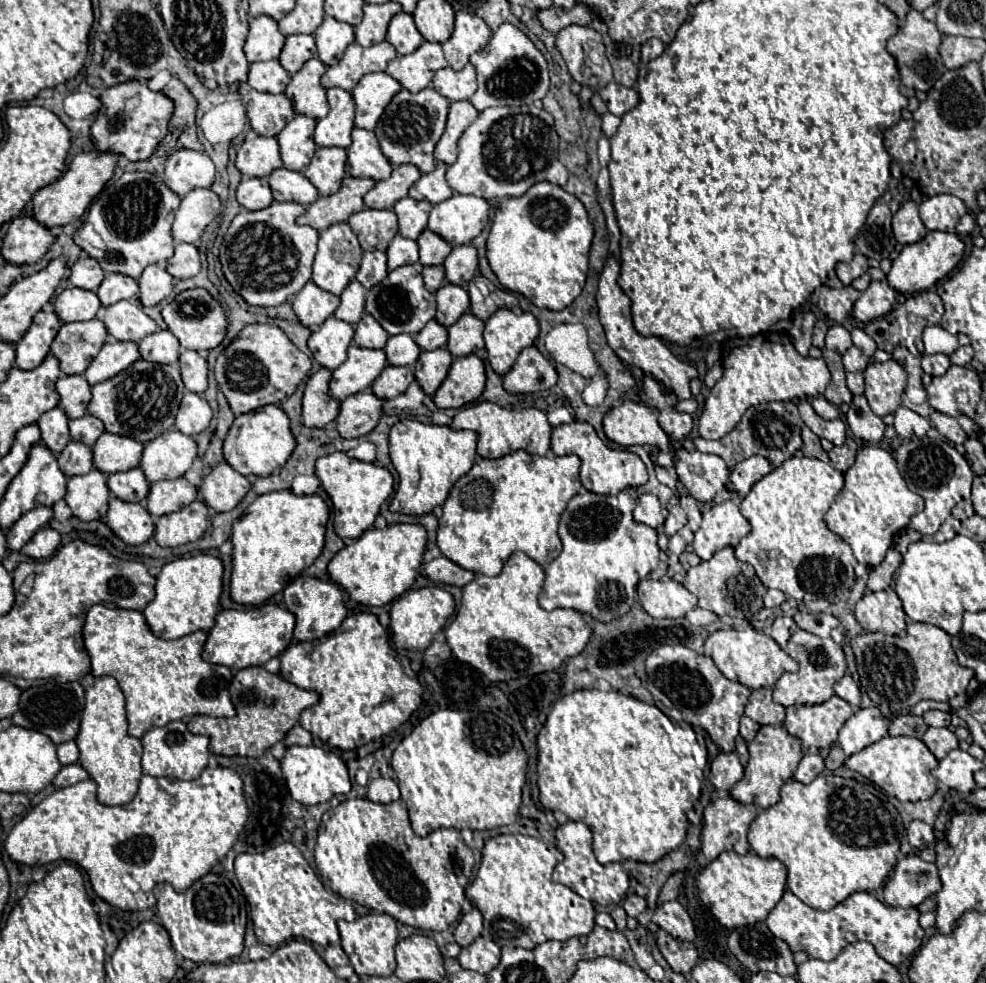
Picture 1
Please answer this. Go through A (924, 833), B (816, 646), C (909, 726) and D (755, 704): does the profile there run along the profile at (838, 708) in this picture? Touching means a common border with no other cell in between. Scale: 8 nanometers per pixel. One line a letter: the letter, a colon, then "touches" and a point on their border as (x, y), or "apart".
A: apart
B: touches (811, 704)
C: apart
D: touches (784, 717)

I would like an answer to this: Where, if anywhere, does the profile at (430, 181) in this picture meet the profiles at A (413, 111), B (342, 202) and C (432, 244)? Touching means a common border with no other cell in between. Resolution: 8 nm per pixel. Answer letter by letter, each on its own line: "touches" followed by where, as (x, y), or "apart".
A: touches (432, 169)
B: apart
C: apart

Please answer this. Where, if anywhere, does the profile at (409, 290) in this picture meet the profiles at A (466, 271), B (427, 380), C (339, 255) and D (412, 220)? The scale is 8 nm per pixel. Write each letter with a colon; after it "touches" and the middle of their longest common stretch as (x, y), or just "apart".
A: apart
B: apart
C: apart
D: apart

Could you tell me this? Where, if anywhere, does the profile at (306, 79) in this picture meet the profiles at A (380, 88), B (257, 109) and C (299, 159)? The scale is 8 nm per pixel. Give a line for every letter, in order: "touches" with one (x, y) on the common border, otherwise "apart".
A: apart
B: touches (290, 102)
C: touches (307, 115)

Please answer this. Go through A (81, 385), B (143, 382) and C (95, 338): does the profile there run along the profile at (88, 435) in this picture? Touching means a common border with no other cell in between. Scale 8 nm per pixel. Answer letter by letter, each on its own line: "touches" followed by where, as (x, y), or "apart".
A: touches (78, 417)
B: touches (99, 419)
C: apart

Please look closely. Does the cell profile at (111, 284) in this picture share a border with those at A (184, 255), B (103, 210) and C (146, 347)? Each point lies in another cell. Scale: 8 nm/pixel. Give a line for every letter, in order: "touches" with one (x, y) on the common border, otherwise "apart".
A: apart
B: touches (123, 274)
C: apart

